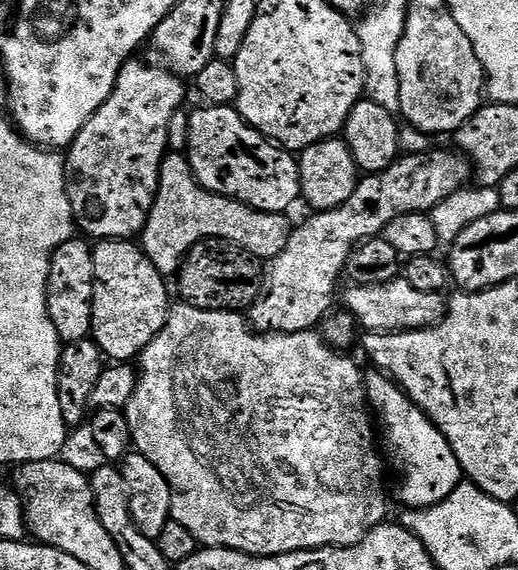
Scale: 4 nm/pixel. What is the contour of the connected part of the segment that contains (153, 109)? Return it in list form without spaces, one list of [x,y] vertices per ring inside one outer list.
[[[131,59],[122,66],[112,95],[84,123],[76,139],[68,147],[66,162],[66,194],[72,203],[75,226],[90,239],[134,239],[146,227],[154,196],[158,194],[158,175],[162,159],[168,152],[168,127],[172,115],[183,108],[186,97],[183,78],[158,65],[145,65],[139,59]]]

